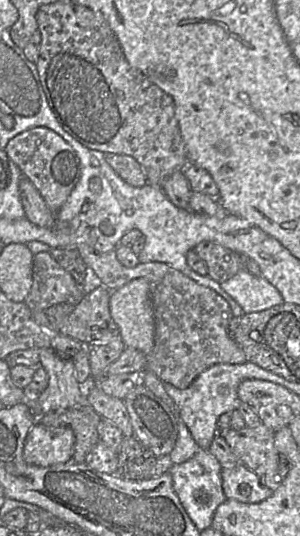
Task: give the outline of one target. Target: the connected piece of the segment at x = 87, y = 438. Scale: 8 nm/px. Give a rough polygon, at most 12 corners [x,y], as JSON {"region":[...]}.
{"region":[[86,402],[37,417],[68,426],[75,437],[71,462],[84,463],[100,442],[102,417]]}

